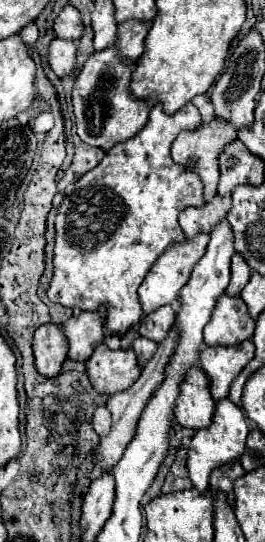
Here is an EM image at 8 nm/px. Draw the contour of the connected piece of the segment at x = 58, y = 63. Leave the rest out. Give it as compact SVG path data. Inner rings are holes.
M52 39L48 45L48 65L58 77L66 77L74 69L76 45L64 39Z

